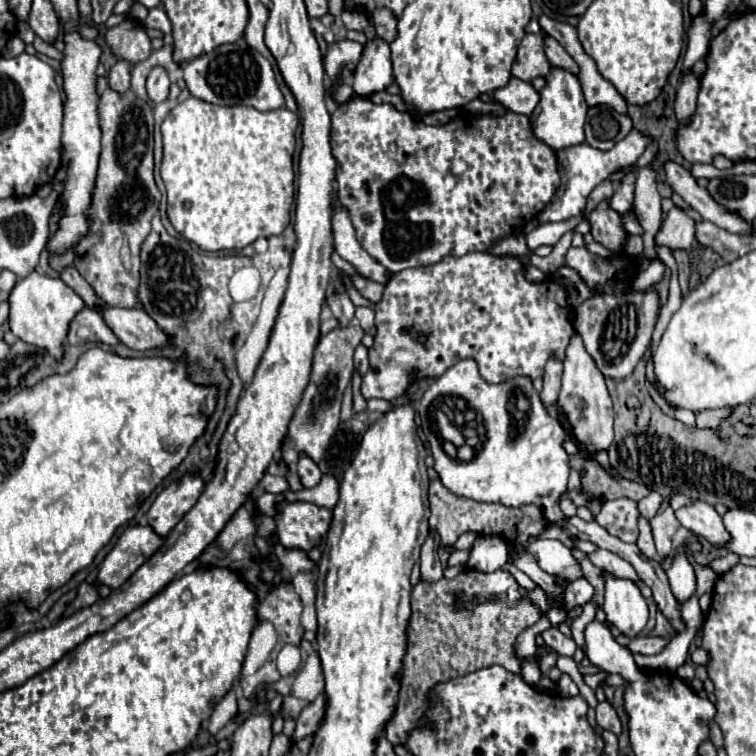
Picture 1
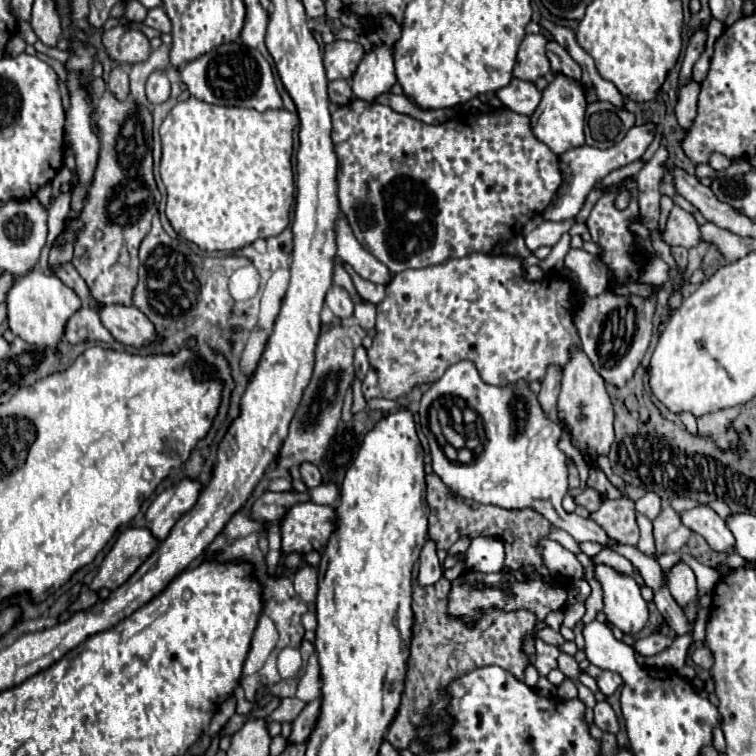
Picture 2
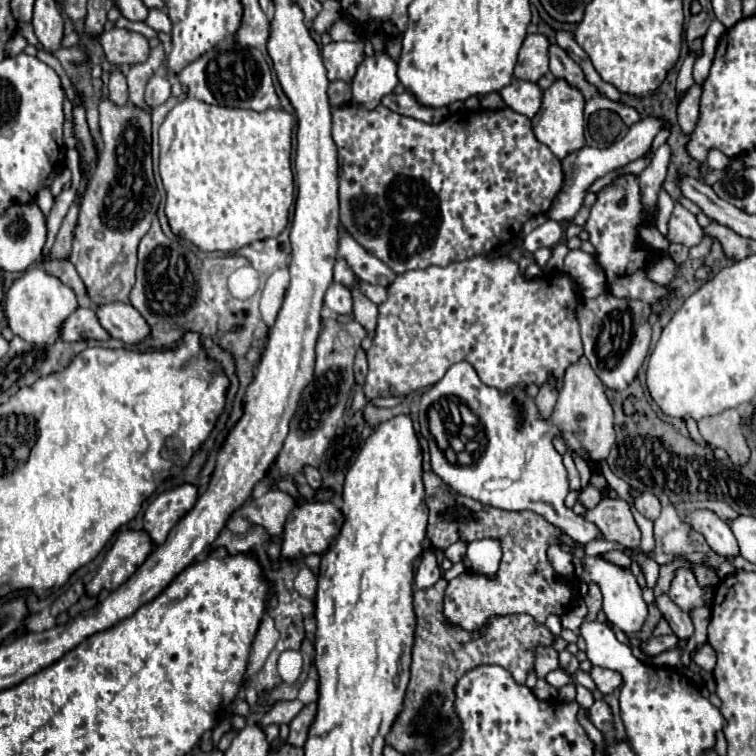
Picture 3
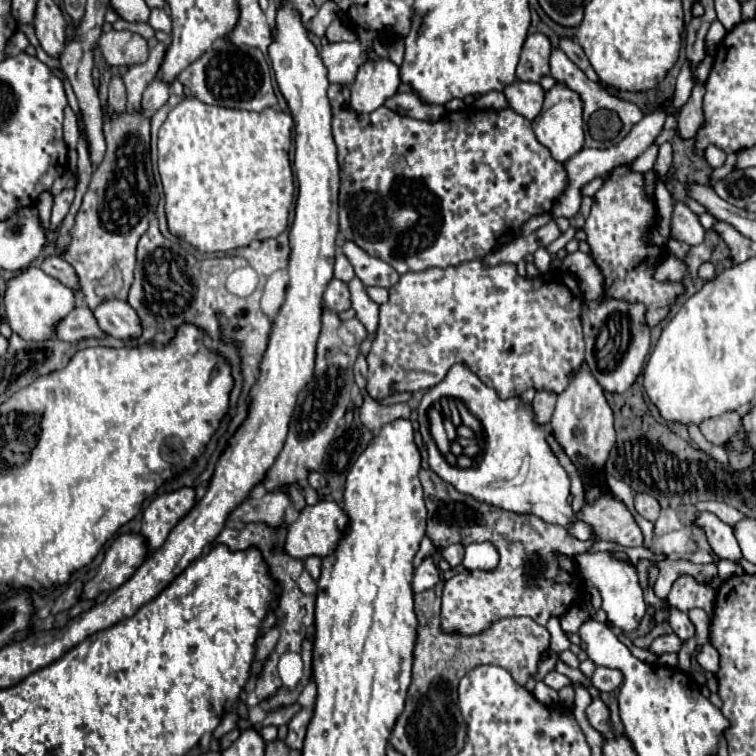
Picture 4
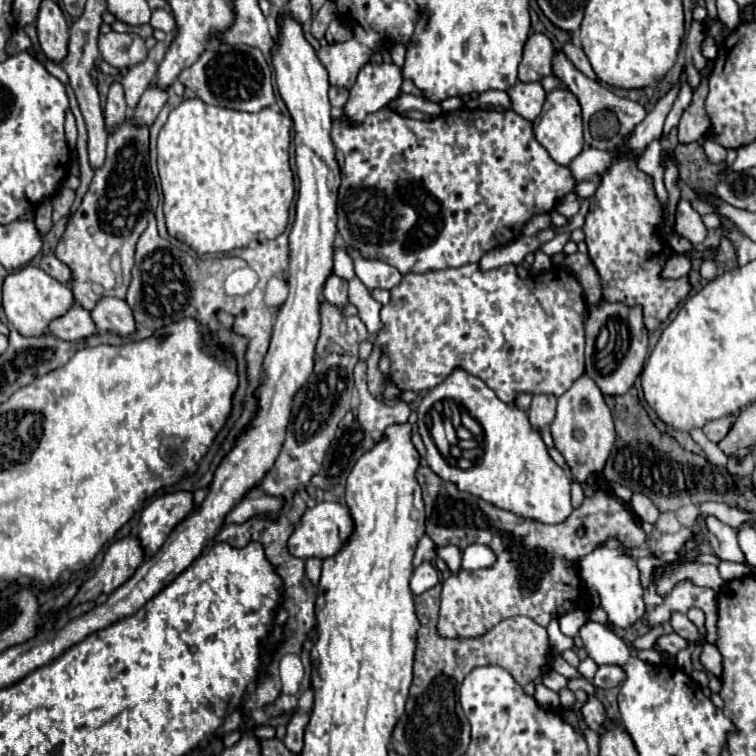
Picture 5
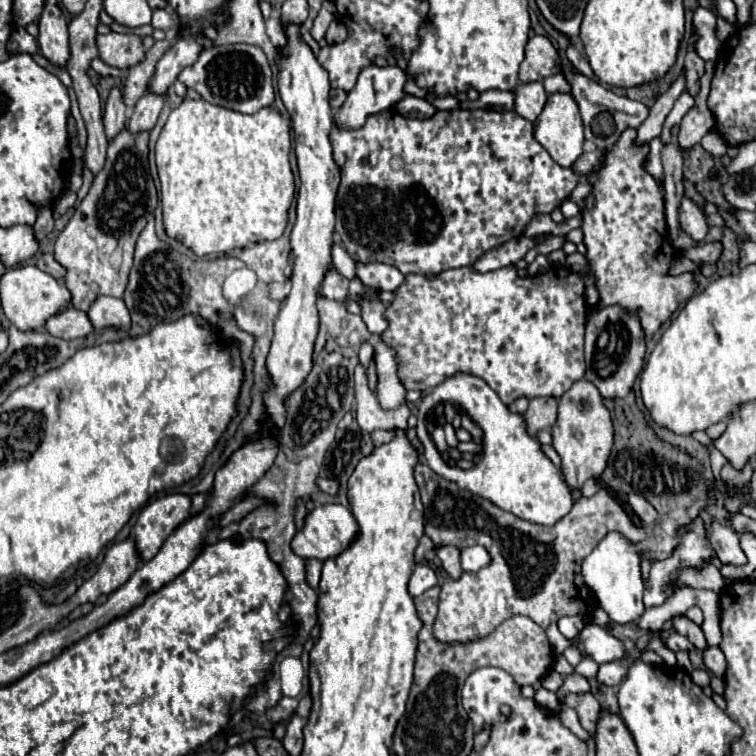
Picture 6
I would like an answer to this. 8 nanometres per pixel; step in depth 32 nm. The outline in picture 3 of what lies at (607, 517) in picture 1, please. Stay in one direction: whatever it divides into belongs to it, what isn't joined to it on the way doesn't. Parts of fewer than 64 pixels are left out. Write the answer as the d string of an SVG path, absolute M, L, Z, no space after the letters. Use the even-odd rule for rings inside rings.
M604 496L594 510L588 510L586 520L594 522L604 532L606 540L618 542L626 548L638 548L640 544L640 530L634 522L630 504L622 498L612 500Z

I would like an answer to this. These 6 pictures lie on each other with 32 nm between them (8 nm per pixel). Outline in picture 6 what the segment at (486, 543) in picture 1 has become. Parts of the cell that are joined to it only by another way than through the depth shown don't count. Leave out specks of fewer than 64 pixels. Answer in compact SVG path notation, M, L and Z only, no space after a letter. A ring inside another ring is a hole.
M470 546L468 550L462 550L462 570L464 572L476 572L492 562L490 552L484 546Z

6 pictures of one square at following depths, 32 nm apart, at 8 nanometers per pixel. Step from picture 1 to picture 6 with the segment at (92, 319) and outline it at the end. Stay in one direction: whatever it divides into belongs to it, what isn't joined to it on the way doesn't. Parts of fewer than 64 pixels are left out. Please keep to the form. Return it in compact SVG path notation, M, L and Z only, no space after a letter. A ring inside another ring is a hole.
M66 308L62 314L56 314L46 322L46 330L62 340L76 340L94 332L94 326L86 312L78 308Z

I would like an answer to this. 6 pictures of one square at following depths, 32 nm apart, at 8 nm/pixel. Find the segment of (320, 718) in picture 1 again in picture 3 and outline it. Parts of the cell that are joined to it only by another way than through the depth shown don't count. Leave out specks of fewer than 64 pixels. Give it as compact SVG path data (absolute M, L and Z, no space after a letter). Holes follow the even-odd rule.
M316 702L304 706L300 714L290 722L290 736L286 742L292 746L304 746L308 738L308 728L314 722L314 716L316 716Z

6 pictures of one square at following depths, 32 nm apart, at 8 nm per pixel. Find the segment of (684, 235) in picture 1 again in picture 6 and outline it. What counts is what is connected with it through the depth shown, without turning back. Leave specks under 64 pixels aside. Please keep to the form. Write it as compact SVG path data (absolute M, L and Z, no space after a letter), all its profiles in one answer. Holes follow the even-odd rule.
M684 198L682 204L680 204L680 212L678 212L678 222L680 222L680 228L694 240L694 242L702 242L708 234L708 224L704 220L704 214L700 212L700 208Z

